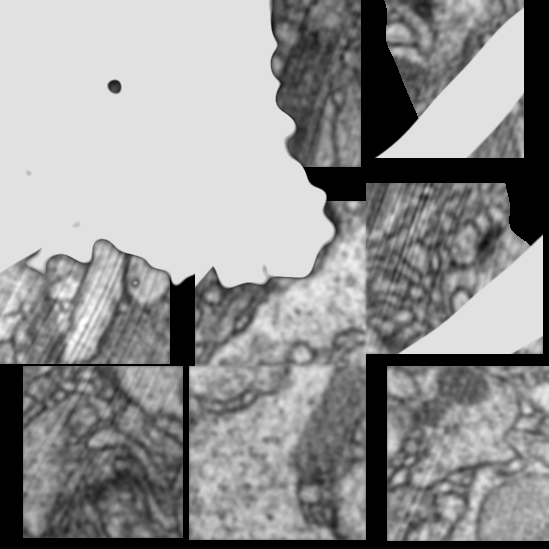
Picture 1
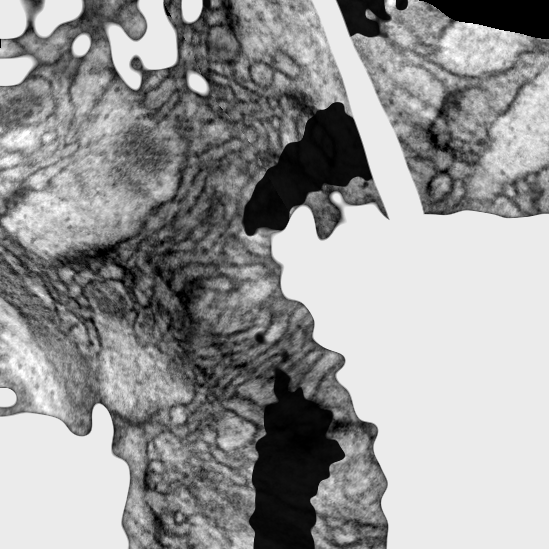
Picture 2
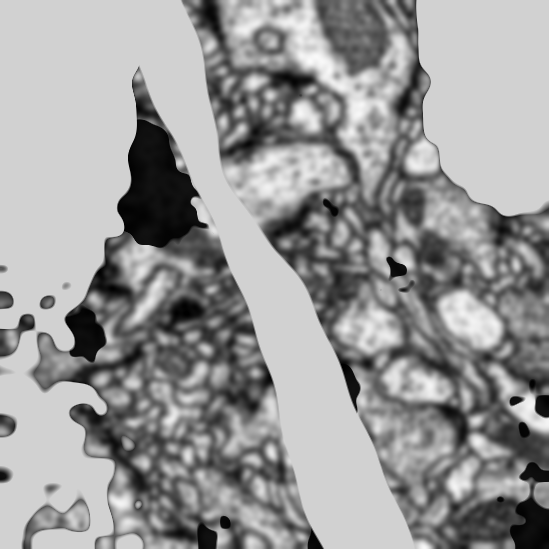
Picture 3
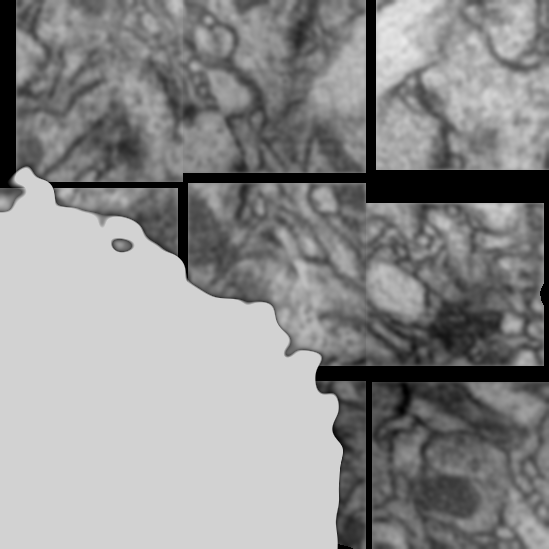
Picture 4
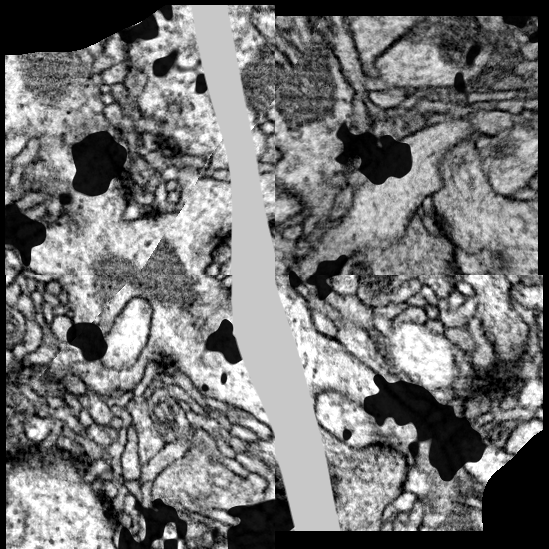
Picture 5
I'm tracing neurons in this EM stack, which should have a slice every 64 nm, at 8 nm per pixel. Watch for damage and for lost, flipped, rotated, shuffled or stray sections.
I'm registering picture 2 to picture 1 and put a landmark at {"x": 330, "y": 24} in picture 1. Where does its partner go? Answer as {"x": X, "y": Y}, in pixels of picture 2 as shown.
{"x": 185, "y": 458}

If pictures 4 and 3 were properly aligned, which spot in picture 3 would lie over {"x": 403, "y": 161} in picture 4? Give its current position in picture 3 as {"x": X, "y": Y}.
{"x": 464, "y": 223}

